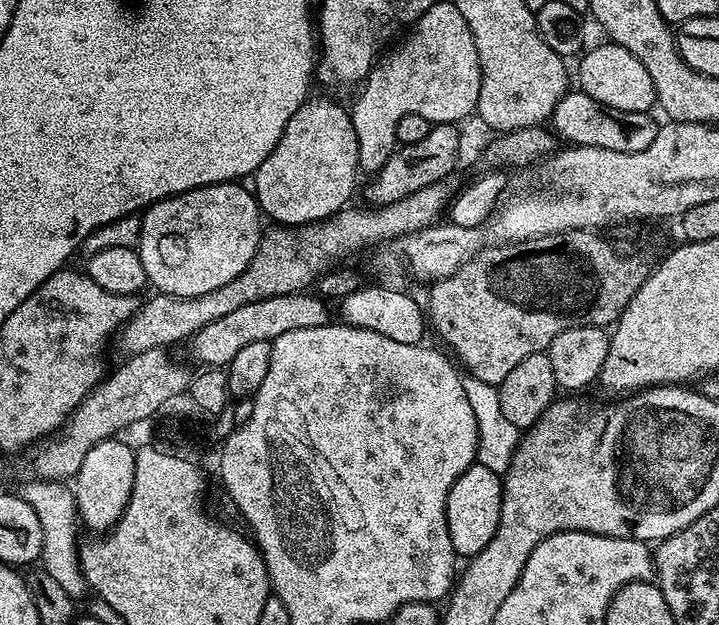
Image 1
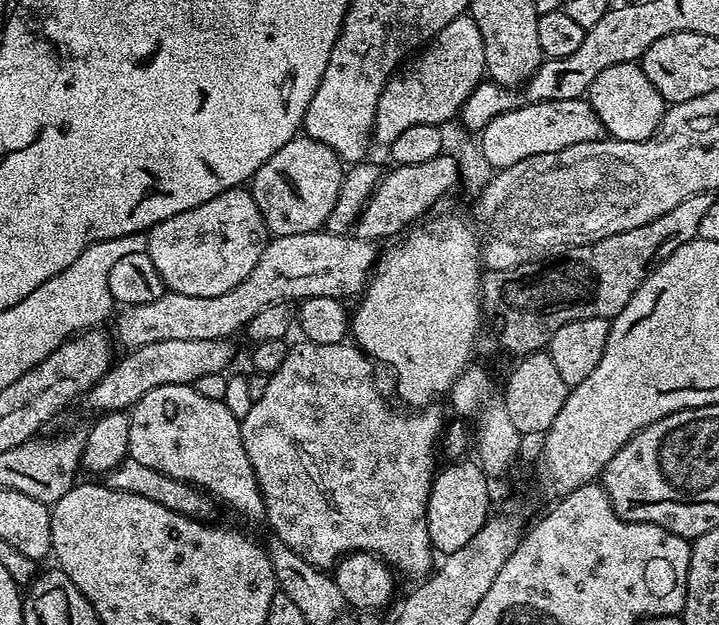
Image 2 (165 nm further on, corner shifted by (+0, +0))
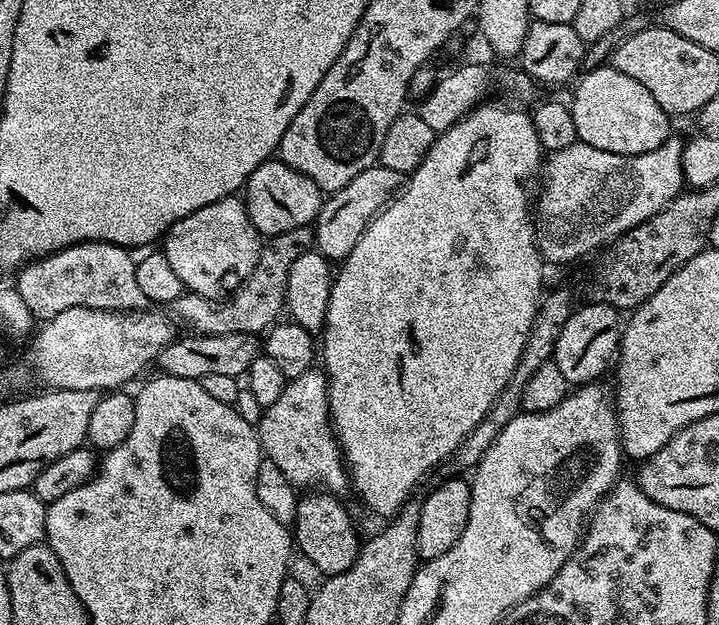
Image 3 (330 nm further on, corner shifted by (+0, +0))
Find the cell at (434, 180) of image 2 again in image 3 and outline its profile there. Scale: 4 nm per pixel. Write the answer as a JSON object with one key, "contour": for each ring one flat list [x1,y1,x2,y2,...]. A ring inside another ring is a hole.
{"contour":[[373,166,350,178,342,190,331,193,321,203,320,213,314,221,314,248,331,262,342,262,358,246,358,238,368,228,368,223,401,191,402,174,398,170]]}

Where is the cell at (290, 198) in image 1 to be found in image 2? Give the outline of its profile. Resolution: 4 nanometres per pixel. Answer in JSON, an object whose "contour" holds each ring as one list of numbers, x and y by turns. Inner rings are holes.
{"contour":[[297,134,268,159,250,181,250,191,273,237,319,232,324,228,346,168,338,154,314,138]]}

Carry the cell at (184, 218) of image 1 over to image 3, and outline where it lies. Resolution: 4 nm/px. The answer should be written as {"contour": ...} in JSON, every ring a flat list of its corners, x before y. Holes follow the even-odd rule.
{"contour":[[227,196,218,202,210,202,210,206,202,206,202,210,194,210,194,214,186,214,174,226,170,226,162,237,162,251,170,261,170,267,182,278,188,292,196,292,207,300,220,302,223,296,231,297,240,283,254,270,260,257,262,237,257,232,254,222,250,222,247,203,236,196]]}

